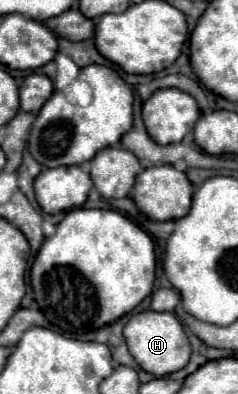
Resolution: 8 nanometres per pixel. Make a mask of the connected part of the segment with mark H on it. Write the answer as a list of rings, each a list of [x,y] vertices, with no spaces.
[[[142,311],[142,313],[132,315],[128,319],[128,323],[124,325],[124,339],[126,339],[128,351],[134,357],[134,361],[144,371],[148,371],[156,377],[164,377],[164,375],[170,375],[174,371],[180,371],[182,367],[186,367],[186,363],[190,359],[190,341],[184,333],[182,323],[176,319],[174,313]]]

